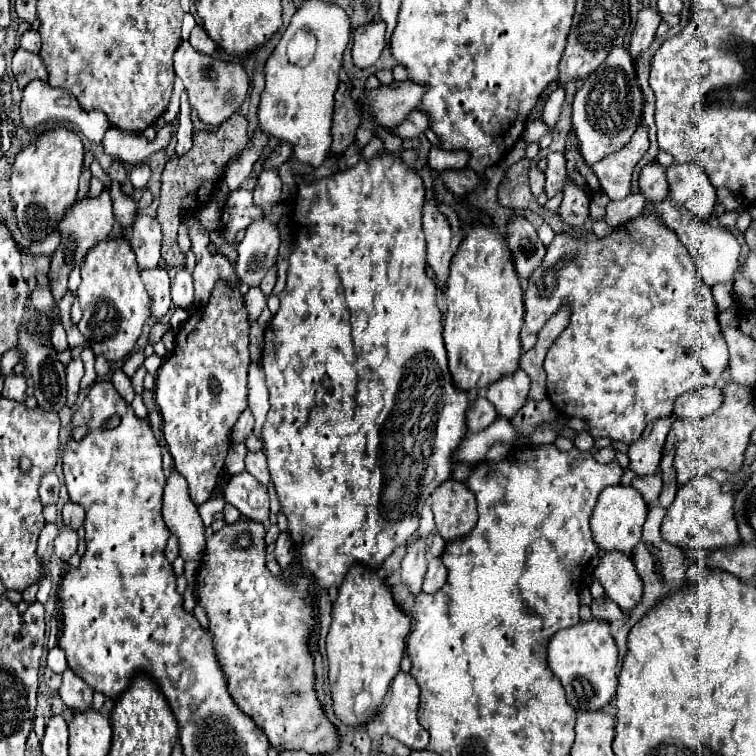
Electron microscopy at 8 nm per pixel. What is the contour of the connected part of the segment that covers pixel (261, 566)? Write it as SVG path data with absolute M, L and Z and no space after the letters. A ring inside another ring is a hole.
M240 517L232 525L224 525L220 531L206 539L206 551L202 557L200 573L196 579L198 603L208 613L210 631L214 635L214 649L224 667L228 679L228 691L236 705L254 719L266 733L272 747L282 749L304 749L310 755L326 755L336 749L338 735L336 727L324 715L320 701L314 691L314 659L308 651L308 635L314 625L314 591L308 577L296 577L290 583L274 577L264 563L266 543L264 525ZM238 533L248 533L252 545L238 547Z

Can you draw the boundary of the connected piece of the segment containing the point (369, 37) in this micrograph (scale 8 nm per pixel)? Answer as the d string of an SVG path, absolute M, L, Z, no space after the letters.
M376 21L376 23L366 23L356 27L354 31L354 45L352 45L352 63L358 69L372 67L382 49L384 49L384 31L386 23Z

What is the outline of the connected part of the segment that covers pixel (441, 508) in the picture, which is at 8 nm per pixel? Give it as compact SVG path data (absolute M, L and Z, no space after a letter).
M448 479L434 489L432 511L436 529L444 541L466 537L478 519L474 493L456 479Z

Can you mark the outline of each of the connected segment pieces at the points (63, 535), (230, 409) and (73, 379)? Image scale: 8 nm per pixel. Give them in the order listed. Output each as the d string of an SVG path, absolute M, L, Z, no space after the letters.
M62 525L56 539L54 539L54 553L62 561L68 561L68 557L76 551L76 545L78 545L76 531L72 527L68 527L68 525Z
M216 283L216 291L212 291L212 299L208 299L206 305L202 305L194 315L188 317L188 321L182 325L182 329L176 335L176 349L166 357L164 365L158 371L156 377L156 389L154 399L162 413L162 429L168 443L168 449L174 459L174 469L186 477L190 485L190 497L196 505L202 505L208 501L210 493L216 487L218 473L224 469L224 459L230 449L230 431L234 423L238 421L240 413L246 409L246 375L250 365L250 353L248 353L248 311L244 303L244 295L236 287L224 287L224 283Z
M70 359L70 363L66 365L66 373L68 373L68 399L66 399L66 405L74 407L78 391L80 391L80 379L84 375L82 359Z

